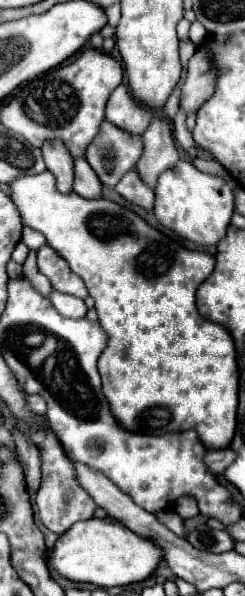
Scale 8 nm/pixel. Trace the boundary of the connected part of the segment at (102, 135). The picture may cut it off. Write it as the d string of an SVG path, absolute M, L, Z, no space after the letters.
M103 121L99 135L93 139L91 147L87 147L87 163L103 185L115 187L119 179L135 167L141 151L141 137L127 135L119 131L119 127Z

